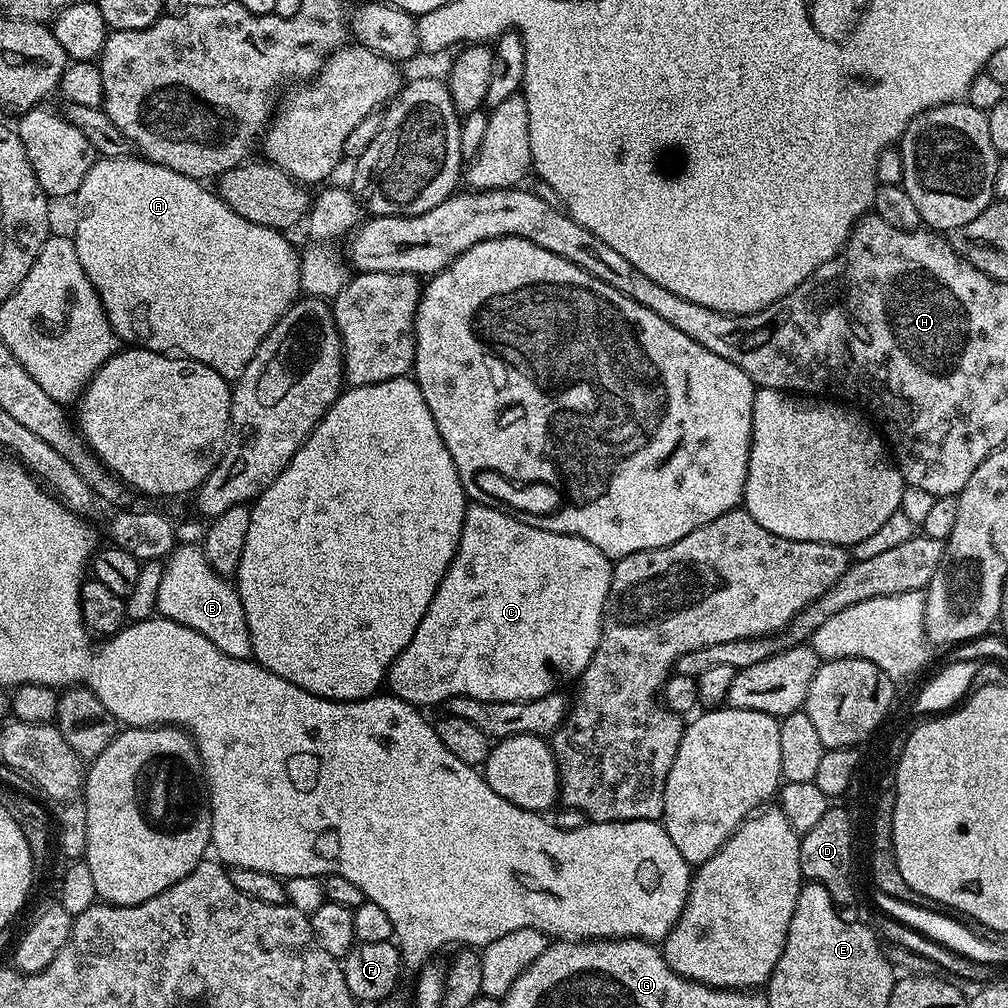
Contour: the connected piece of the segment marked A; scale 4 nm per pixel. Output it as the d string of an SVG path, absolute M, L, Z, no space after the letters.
M113 157L113 158L100 158L92 165L92 169L86 174L86 178L82 178L82 186L76 191L74 203L76 208L80 211L80 217L76 220L76 232L74 231L74 239L76 242L76 249L78 250L78 262L82 262L82 270L86 270L86 278L90 278L90 282L96 287L96 292L100 295L102 306L108 315L110 326L115 330L117 337L125 345L135 346L137 348L148 348L151 352L163 352L165 354L171 353L175 350L179 355L189 359L202 362L206 366L210 366L218 374L222 374L224 379L232 382L239 378L240 375L246 370L246 366L250 362L250 358L254 358L254 354L258 350L258 346L262 346L262 342L266 338L266 334L270 334L272 327L285 316L288 309L296 303L298 297L301 295L300 291L300 256L298 252L292 249L292 244L287 240L285 233L279 228L267 228L266 226L258 226L254 222L250 222L246 218L242 218L238 214L234 214L234 210L230 210L230 206L226 206L224 201L220 199L215 191L207 192L204 189L205 185L198 180L191 180L186 174L178 174L174 170L170 170L161 164L153 164L151 160L143 158L127 157Z

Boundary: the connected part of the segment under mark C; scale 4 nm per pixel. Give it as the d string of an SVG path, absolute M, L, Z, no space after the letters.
M488 502L469 503L468 509L464 512L462 534L454 558L418 626L418 630L414 630L414 638L410 638L406 650L402 650L402 654L398 654L398 658L389 668L386 677L387 691L400 700L417 706L440 703L443 705L453 696L469 696L475 700L485 700L486 702L533 700L557 691L561 686L564 686L560 684L579 678L590 665L591 659L594 658L596 647L599 644L600 632L603 630L608 594L612 590L612 566L613 561L604 556L602 550L598 550L598 546L590 546L590 542L586 542L582 538L563 536L557 532L535 528L526 522L518 522L515 514L509 514L503 507L493 506Z

